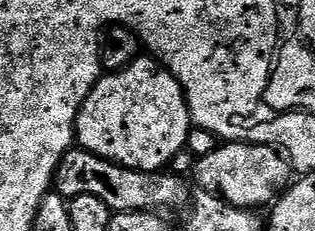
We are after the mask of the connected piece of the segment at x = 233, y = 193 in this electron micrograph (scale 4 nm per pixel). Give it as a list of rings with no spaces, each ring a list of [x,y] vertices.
[[[234,142],[219,145],[212,153],[197,159],[192,173],[193,183],[208,194],[215,194],[234,207],[259,209],[271,205],[291,183],[293,177],[291,163],[273,146],[254,145],[252,143]]]

